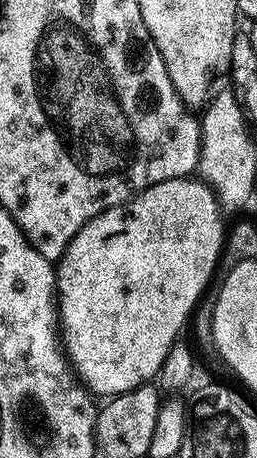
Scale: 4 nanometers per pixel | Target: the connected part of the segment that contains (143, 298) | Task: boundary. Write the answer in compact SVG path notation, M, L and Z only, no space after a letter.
M194 175L164 179L164 183L156 183L142 193L137 193L126 204L106 209L100 215L96 215L70 241L64 255L56 263L56 308L60 318L60 335L64 340L66 354L82 384L90 390L91 394L99 398L102 396L102 399L118 397L122 393L153 382L158 368L162 364L167 364L170 349L179 340L178 332L185 327L186 320L189 319L190 312L194 309L194 304L201 299L202 292L205 291L206 284L209 283L210 276L214 273L214 268L219 268L224 242L222 216L224 216L224 210L219 204L218 196L205 181Z

